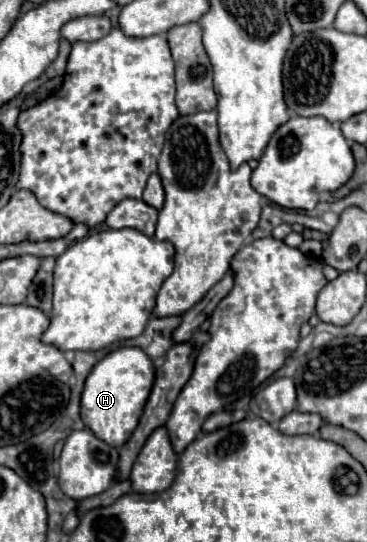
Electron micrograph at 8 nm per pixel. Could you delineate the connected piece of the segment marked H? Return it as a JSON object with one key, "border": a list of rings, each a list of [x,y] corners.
{"border":[[[120,347],[108,353],[94,365],[86,379],[82,393],[80,415],[84,425],[102,441],[114,447],[122,447],[134,433],[150,389],[154,385],[154,365],[148,355],[138,347]]]}

